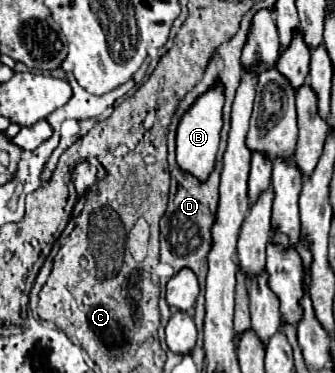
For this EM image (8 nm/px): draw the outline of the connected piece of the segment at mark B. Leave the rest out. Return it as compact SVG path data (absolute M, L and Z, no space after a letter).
M215 81L215 85L199 95L195 103L187 109L187 113L181 117L177 125L177 165L181 171L193 175L199 183L207 181L211 171L215 169L215 159L217 159L217 149L219 149L219 139L221 139L221 129L223 129L223 83Z

